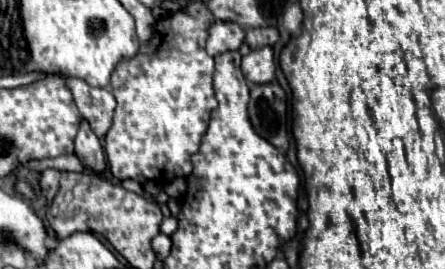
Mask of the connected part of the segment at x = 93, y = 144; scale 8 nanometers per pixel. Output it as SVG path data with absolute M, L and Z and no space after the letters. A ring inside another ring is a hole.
M82 121L80 131L76 135L76 157L94 175L102 175L108 169L100 139L92 133L92 129L90 129L90 125L86 121Z

